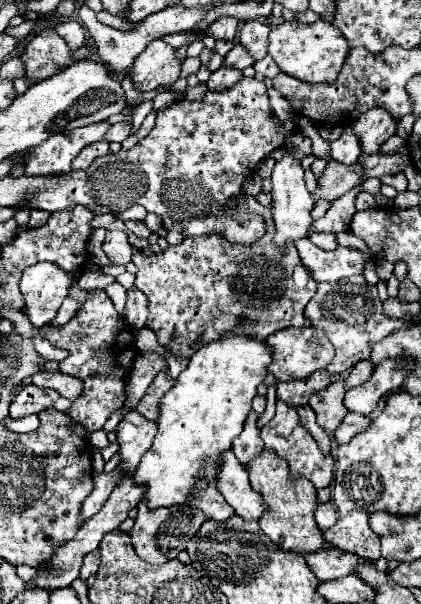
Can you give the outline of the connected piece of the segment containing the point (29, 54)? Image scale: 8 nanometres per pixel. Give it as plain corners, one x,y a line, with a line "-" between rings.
45,30
37,36
31,36
27,48
21,54
21,60
25,62
27,70
25,78
35,84
61,72
61,66
69,66
87,56
91,56
89,46
83,46
75,54
71,54
67,42
55,30

